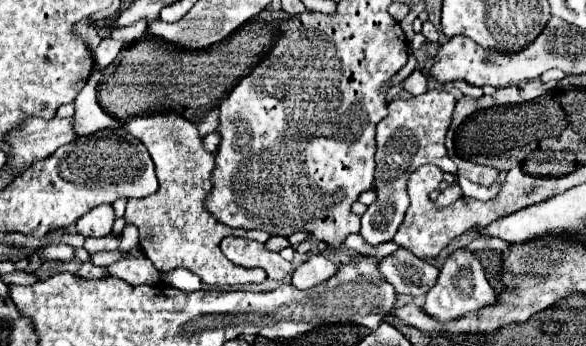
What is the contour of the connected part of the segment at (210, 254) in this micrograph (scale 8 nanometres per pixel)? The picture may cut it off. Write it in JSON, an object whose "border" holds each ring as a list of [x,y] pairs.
{"border":[[[153,114],[137,116],[123,124],[131,136],[141,140],[149,150],[159,188],[155,194],[127,200],[127,222],[139,228],[139,246],[153,266],[161,272],[173,268],[189,268],[209,286],[239,286],[239,284],[261,284],[267,280],[263,270],[247,270],[229,262],[220,249],[220,242],[225,236],[238,236],[250,240],[265,242],[271,237],[260,230],[227,228],[219,224],[205,208],[203,200],[211,188],[209,174],[213,170],[213,154],[205,152],[201,146],[201,136],[193,122],[185,120],[179,114]]]}

